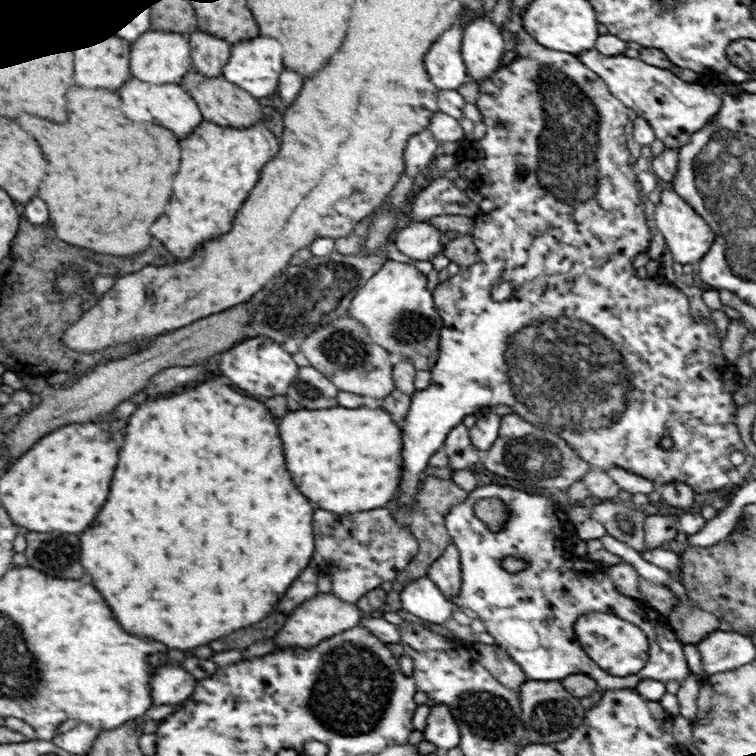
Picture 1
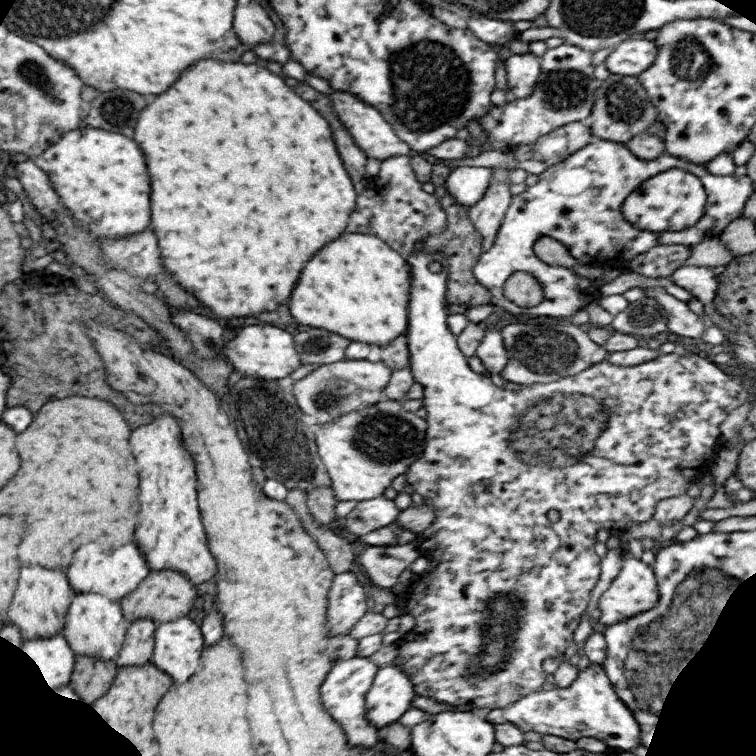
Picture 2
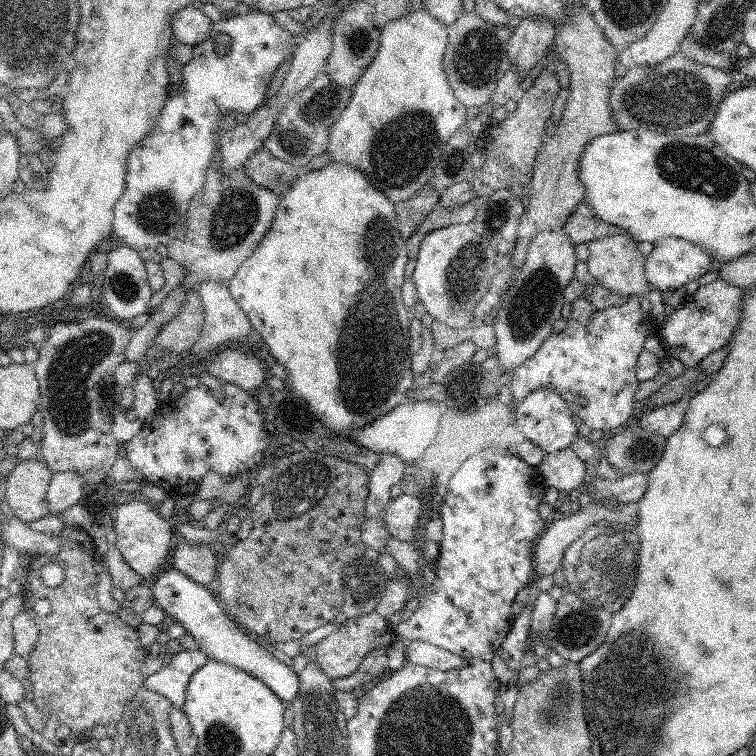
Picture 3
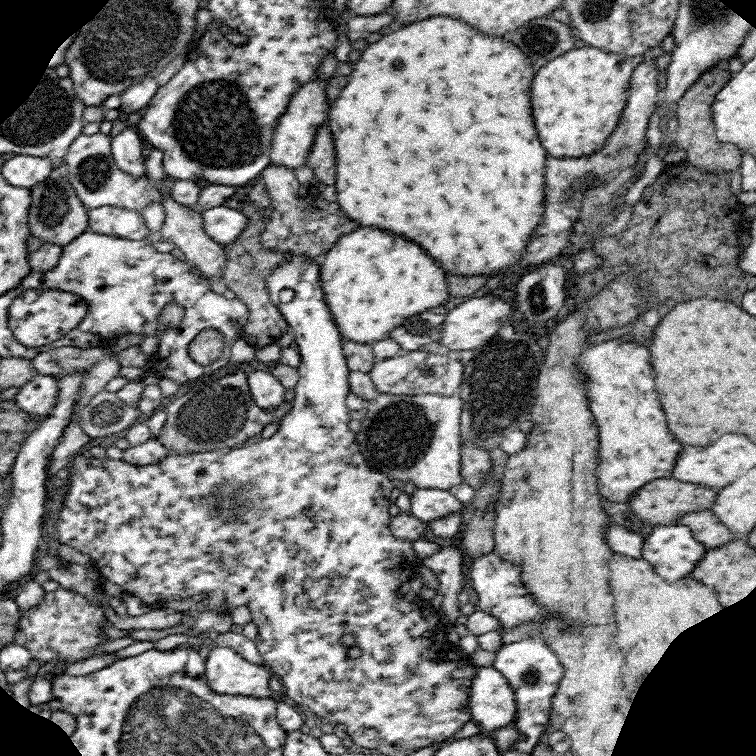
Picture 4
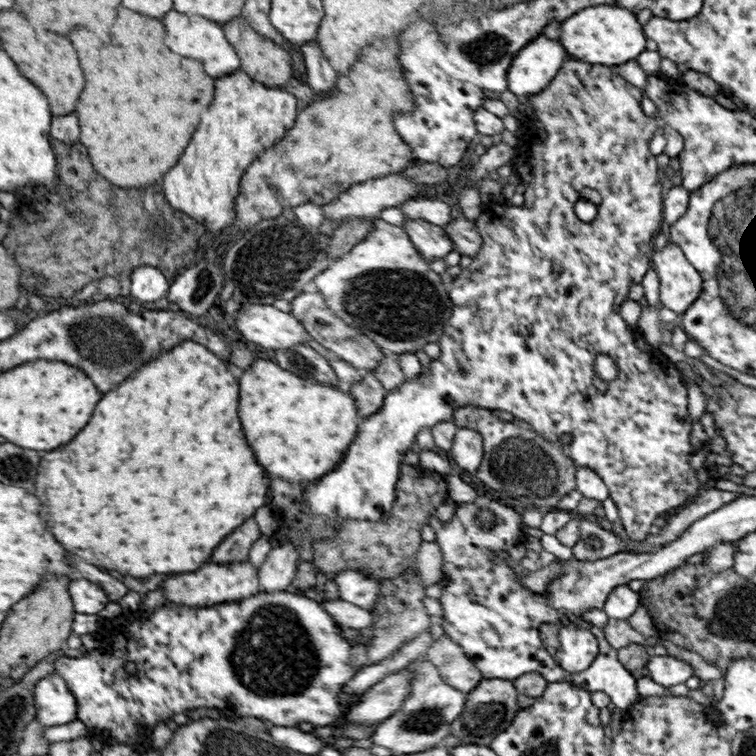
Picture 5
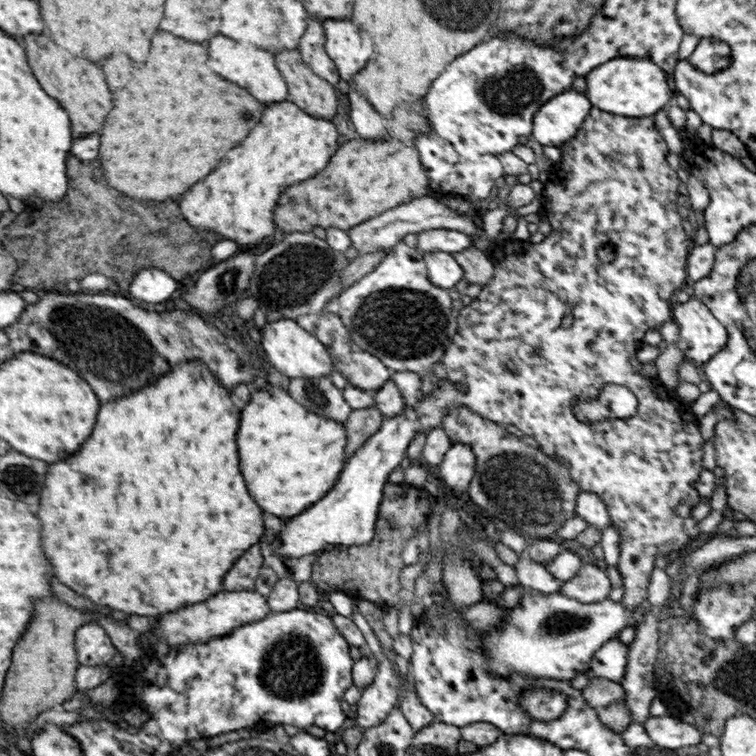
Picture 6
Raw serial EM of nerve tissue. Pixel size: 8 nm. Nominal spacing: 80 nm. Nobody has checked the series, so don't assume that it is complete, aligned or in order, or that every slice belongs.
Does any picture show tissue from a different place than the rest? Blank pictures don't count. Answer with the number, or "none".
3

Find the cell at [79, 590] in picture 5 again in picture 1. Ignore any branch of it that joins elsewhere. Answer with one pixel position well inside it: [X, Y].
[172, 685]

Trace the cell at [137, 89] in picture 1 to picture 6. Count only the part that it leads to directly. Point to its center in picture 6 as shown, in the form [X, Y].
[253, 68]

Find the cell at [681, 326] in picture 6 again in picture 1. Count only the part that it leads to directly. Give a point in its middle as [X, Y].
[687, 236]

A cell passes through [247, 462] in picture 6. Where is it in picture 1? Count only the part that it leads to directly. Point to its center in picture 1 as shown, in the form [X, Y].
[350, 461]

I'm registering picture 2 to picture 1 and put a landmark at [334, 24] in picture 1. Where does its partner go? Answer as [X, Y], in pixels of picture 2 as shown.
[236, 710]

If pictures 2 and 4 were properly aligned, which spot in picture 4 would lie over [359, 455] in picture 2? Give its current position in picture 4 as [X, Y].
[424, 445]

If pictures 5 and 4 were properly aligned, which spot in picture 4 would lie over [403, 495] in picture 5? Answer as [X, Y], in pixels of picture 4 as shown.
[270, 305]

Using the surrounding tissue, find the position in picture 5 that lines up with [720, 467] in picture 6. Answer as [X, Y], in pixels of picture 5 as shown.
[703, 424]

